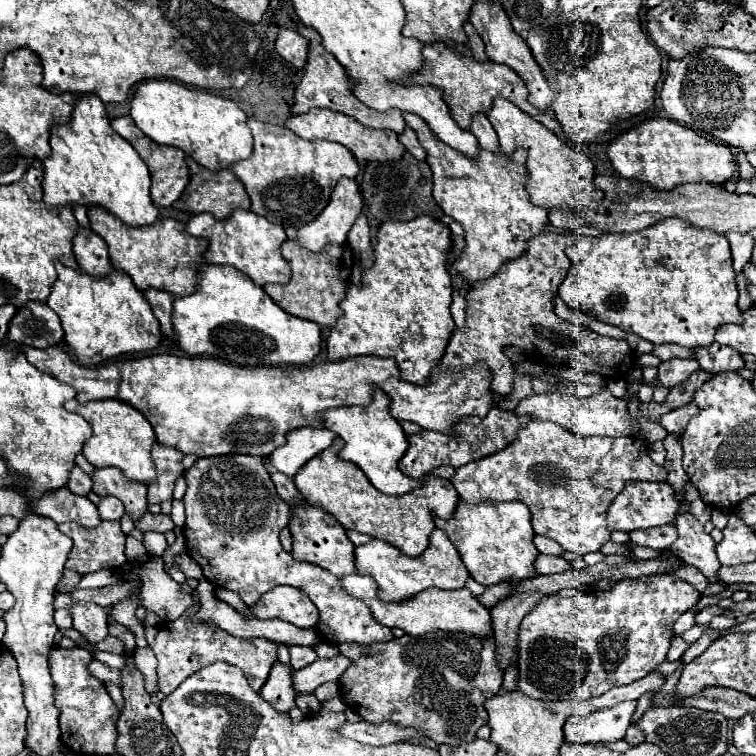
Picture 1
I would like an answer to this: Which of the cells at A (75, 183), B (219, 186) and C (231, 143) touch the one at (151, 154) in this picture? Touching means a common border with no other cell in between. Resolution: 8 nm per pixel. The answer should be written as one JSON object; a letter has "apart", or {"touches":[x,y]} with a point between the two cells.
{"A":{"touches":[140,157]},"B":{"touches":[188,180]},"C":{"touches":[153,139]}}

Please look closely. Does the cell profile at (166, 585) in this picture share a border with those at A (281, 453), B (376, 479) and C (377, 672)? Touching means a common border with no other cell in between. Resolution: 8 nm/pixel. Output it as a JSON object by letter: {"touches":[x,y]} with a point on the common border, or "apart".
{"A":"apart","B":"apart","C":"apart"}

